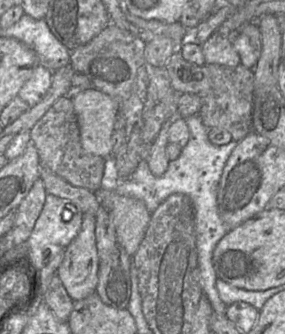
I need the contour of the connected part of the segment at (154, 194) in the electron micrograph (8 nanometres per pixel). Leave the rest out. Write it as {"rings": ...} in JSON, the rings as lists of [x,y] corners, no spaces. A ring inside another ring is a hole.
{"rings":[[[198,114],[185,118],[190,131],[189,141],[181,150],[178,158],[169,161],[166,172],[161,176],[151,173],[147,159],[141,159],[127,180],[121,180],[115,164],[115,156],[109,155],[104,162],[104,170],[100,188],[115,190],[123,196],[139,199],[144,202],[147,210],[152,214],[158,206],[171,194],[181,193],[187,195],[194,206],[195,233],[198,251],[199,282],[204,295],[209,299],[217,315],[226,315],[227,305],[219,297],[216,289],[217,275],[213,266],[213,251],[218,242],[230,231],[219,214],[217,206],[218,186],[224,166],[237,145],[232,140],[226,145],[214,145],[208,138],[208,130]]]}

